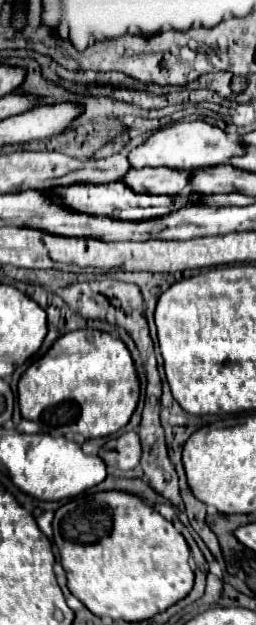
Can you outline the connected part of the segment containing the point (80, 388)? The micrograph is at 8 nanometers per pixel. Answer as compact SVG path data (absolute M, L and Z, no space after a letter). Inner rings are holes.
M81 329L81 331L71 331L71 333L65 333L63 337L59 337L53 347L41 357L37 359L29 369L27 373L21 377L19 381L19 409L21 409L21 415L23 419L31 419L31 421L37 421L39 425L43 425L43 429L47 433L59 433L59 435L73 435L73 433L81 433L83 437L91 439L91 437L109 437L113 433L117 433L121 427L125 427L135 411L139 403L139 375L135 371L135 365L133 365L133 359L131 359L131 353L127 349L127 345L121 341L121 339L113 339L109 333L105 331L97 331L97 329Z

